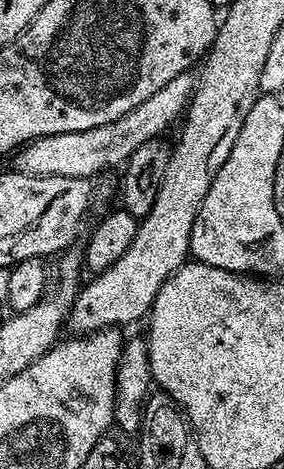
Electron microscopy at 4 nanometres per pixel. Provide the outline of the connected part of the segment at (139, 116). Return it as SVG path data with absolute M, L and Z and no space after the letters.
M183 71L169 85L157 89L153 97L141 101L137 109L129 109L125 117L117 117L109 125L97 125L97 129L85 129L73 133L57 133L46 135L24 146L18 152L18 170L28 171L30 175L41 177L73 177L74 179L94 180L95 175L107 171L110 167L122 168L145 145L145 141L158 139L171 126L184 118L187 104L195 94L196 76L191 71Z

